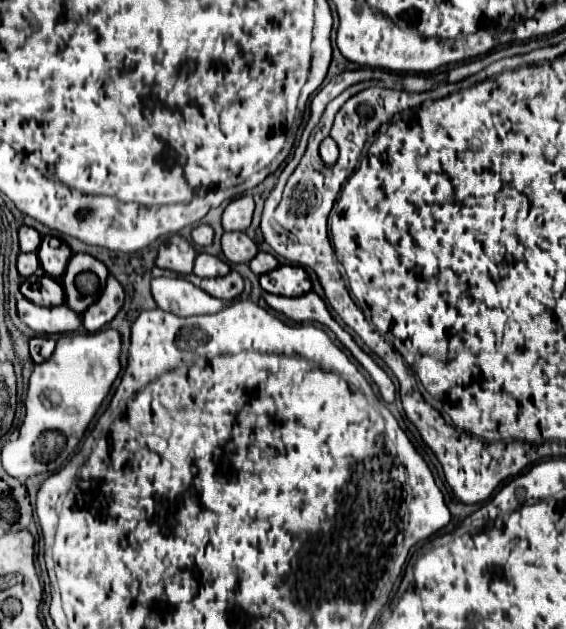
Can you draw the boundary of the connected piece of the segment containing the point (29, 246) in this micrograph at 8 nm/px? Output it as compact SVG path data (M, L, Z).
M21 226L19 228L19 244L21 244L21 252L35 252L39 250L39 242L41 242L41 236L35 228L29 228L29 226Z

